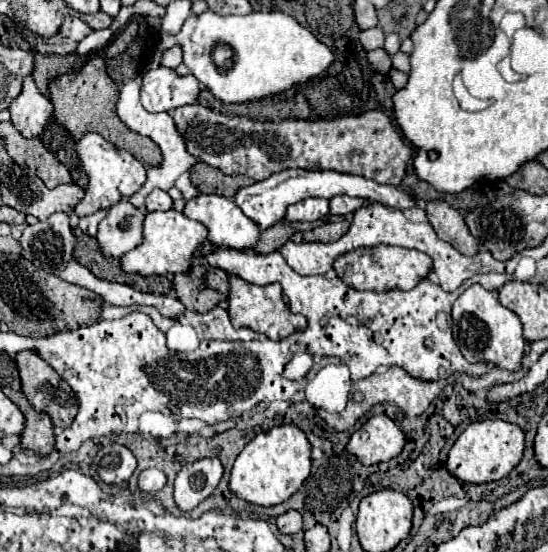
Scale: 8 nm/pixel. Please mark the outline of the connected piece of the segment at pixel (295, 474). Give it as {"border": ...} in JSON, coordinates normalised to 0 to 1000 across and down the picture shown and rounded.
{"border":[[[509,770],[484,784],[473,784],[462,799],[454,799],[443,817],[432,824],[418,886],[425,897],[447,904],[451,911],[498,918],[524,908],[564,864],[568,857],[568,806],[557,784],[538,770]]]}

